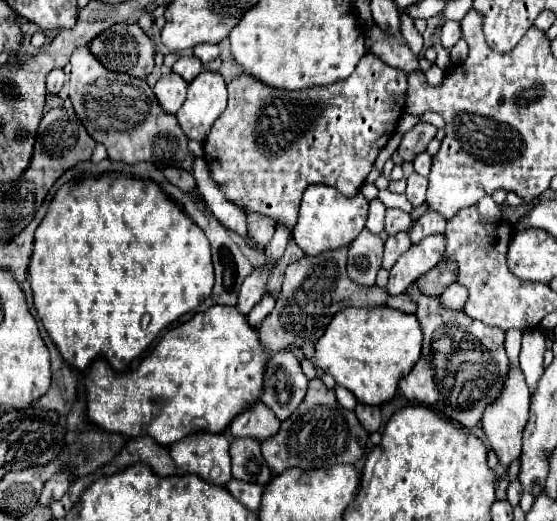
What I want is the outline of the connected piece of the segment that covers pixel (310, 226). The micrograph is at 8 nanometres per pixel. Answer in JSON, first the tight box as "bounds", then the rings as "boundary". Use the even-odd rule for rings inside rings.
{"bounds":[293,185,369,257],"boundary":[[[311,185],[311,187],[307,187],[303,201],[301,201],[299,219],[297,219],[297,225],[293,231],[293,241],[309,257],[345,247],[349,243],[353,243],[353,239],[363,231],[365,219],[367,219],[367,207],[369,207],[369,201],[361,193],[355,195],[353,199],[347,199],[345,195],[339,195],[339,191],[335,191],[335,187]]]}

